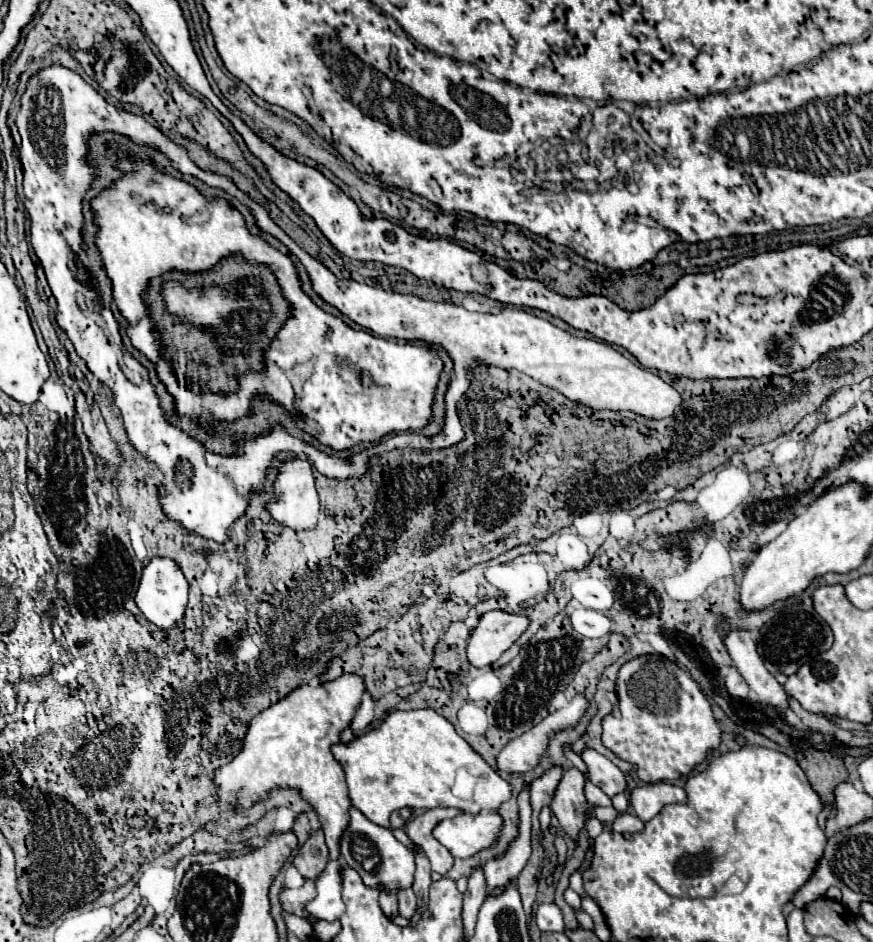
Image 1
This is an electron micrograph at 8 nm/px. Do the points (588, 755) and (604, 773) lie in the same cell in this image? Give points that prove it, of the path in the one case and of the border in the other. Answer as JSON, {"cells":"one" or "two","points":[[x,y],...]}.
{"cells":"one","points":[[606,770]]}

